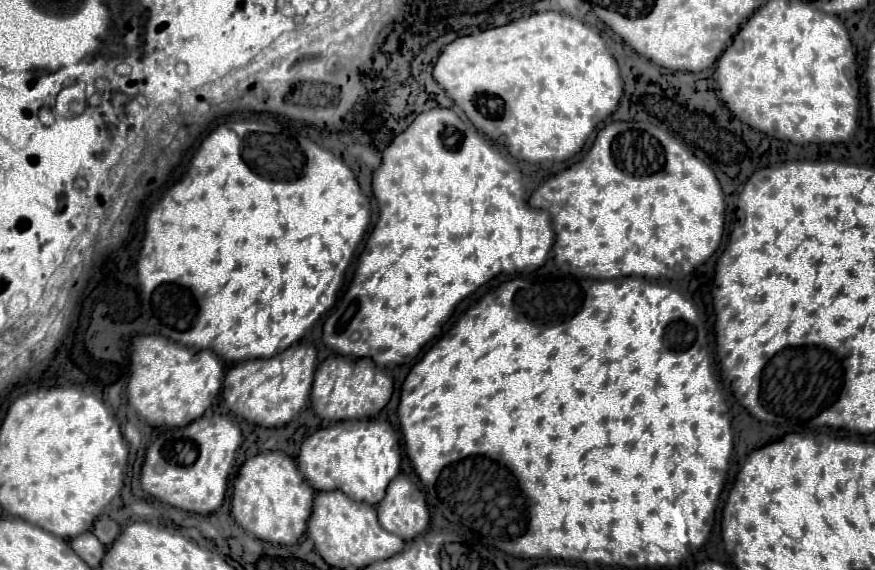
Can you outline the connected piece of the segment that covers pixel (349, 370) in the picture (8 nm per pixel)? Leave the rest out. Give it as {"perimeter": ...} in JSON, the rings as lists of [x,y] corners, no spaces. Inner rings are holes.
{"perimeter":[[[334,356],[326,358],[318,366],[310,392],[310,404],[320,418],[326,418],[330,422],[360,420],[378,414],[388,404],[390,396],[392,378],[384,368],[372,364],[372,360],[356,360],[354,356]]]}

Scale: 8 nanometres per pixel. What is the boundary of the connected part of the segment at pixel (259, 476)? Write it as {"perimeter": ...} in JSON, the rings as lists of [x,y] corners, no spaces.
{"perimeter":[[[262,452],[252,458],[248,458],[236,478],[234,478],[234,490],[232,490],[232,516],[236,524],[254,534],[256,538],[264,542],[274,542],[274,544],[294,544],[298,542],[300,536],[306,532],[306,522],[312,512],[312,502],[314,502],[314,488],[308,484],[308,480],[298,472],[296,462],[282,454],[282,452]]]}

